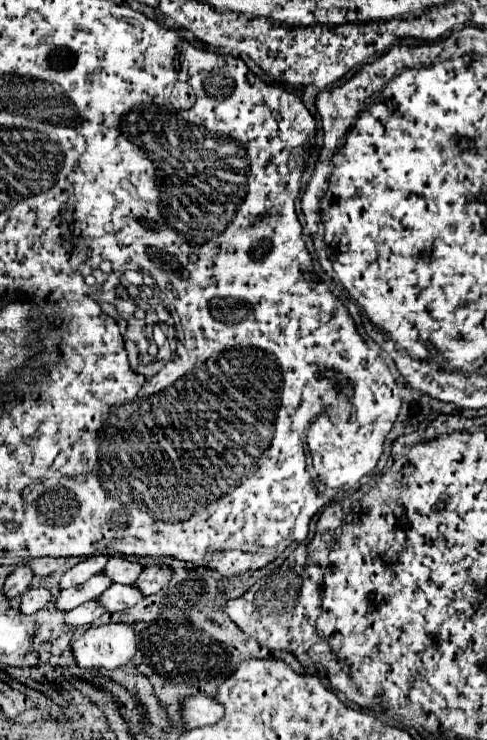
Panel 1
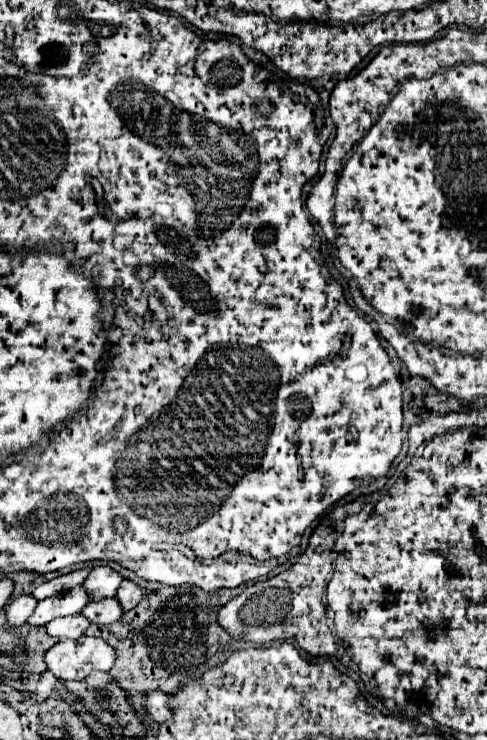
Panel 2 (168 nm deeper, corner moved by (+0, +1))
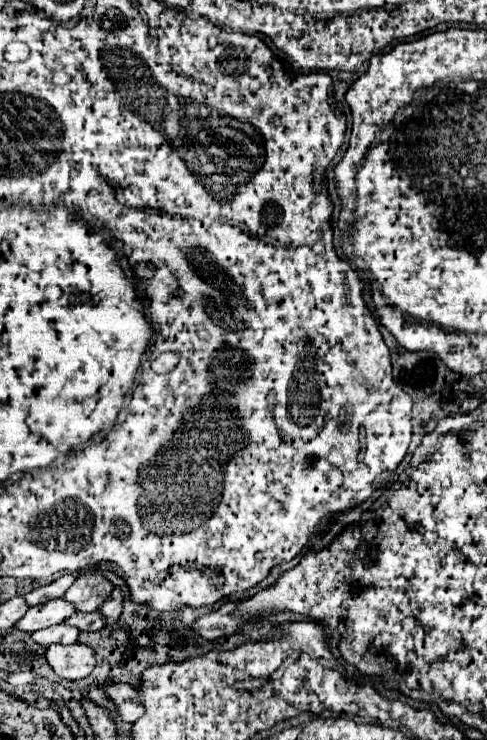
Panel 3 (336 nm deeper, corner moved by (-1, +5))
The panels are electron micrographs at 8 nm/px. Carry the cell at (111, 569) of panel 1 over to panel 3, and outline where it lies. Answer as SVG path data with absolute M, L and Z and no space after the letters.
M85 574L71 584L63 600L71 602L77 612L95 612L111 592L113 584L107 578L101 574Z

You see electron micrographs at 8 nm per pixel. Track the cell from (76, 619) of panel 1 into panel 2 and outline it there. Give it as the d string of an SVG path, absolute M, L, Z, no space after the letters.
M72 614L66 618L54 618L52 622L46 624L46 630L50 636L56 638L78 638L86 632L90 622L86 620L84 614Z

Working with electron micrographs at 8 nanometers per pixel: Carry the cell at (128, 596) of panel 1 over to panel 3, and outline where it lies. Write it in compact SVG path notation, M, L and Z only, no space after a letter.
M75 612L73 616L69 616L65 620L65 624L71 624L75 628L79 628L81 632L95 632L95 630L101 630L105 628L105 620L101 616L101 612L89 612L89 614L83 614L83 612Z

